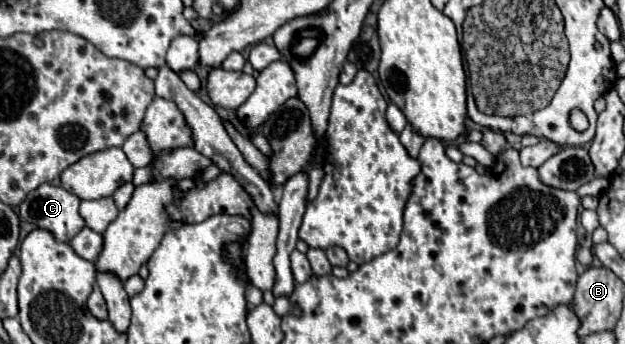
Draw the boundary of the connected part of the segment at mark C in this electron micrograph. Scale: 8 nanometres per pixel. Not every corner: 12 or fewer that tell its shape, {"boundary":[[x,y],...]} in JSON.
{"boundary":[[43,183],[19,205],[21,219],[69,243],[85,227],[81,199]]}

